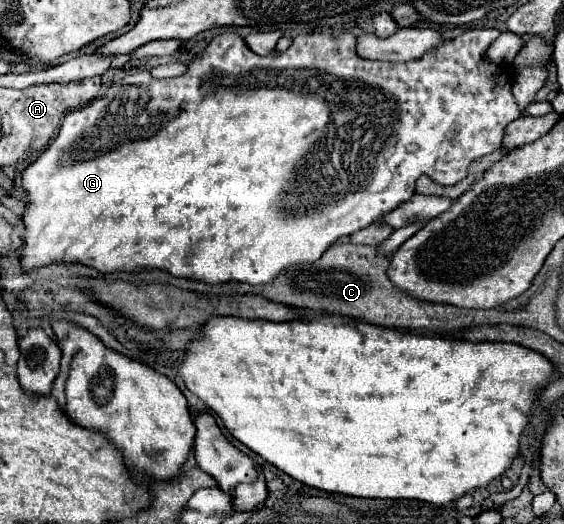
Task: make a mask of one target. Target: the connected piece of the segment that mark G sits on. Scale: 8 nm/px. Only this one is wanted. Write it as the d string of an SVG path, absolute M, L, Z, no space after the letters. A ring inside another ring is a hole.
M498 29L464 31L462 35L444 41L444 45L438 45L438 49L430 49L430 53L424 53L420 59L408 63L390 63L358 57L356 37L352 33L340 33L338 37L328 33L298 33L288 51L274 51L266 57L252 53L238 33L222 33L214 37L206 51L190 63L188 73L180 77L154 79L148 71L126 75L122 81L112 83L106 93L90 105L68 113L60 125L58 137L42 155L38 155L36 161L24 167L22 189L26 193L26 209L22 213L22 223L26 231L20 247L22 271L30 273L32 269L52 263L82 263L96 269L100 275L114 271L136 273L142 269L162 269L174 277L204 281L206 285L228 281L260 285L270 283L288 265L318 261L318 257L322 257L322 253L334 241L368 227L396 209L400 203L408 201L414 195L418 177L428 175L440 185L456 185L466 177L472 161L502 147L502 133L506 125L518 119L520 113L510 91L510 71L504 65L498 67L496 63L488 63L484 59L488 45L498 39L498 35ZM286 205L298 205L298 211L290 211Z

